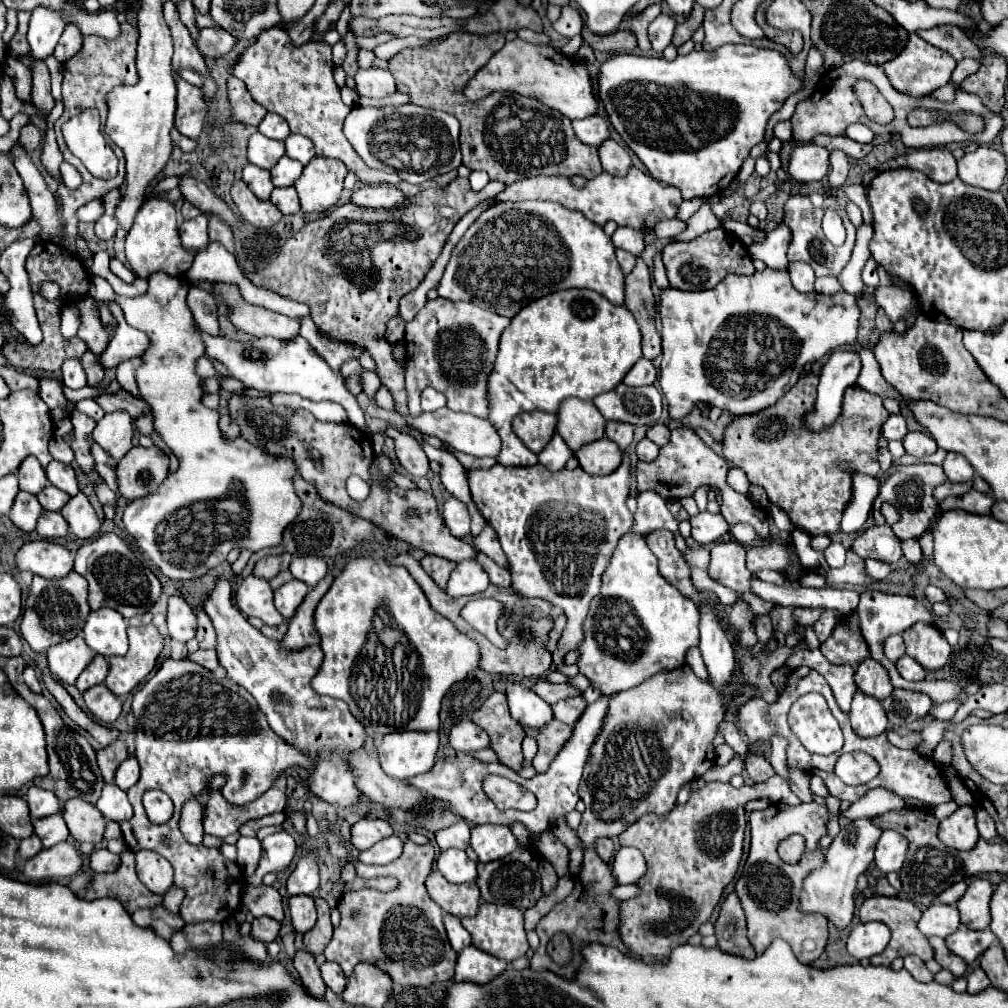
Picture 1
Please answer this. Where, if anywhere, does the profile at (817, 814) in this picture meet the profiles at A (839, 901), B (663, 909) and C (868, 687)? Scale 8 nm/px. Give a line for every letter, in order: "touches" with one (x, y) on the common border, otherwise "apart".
A: touches (800, 892)
B: touches (786, 803)
C: apart

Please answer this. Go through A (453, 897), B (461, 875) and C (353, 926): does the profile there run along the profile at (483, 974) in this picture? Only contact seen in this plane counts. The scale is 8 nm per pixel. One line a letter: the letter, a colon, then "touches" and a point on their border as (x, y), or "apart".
A: apart
B: apart
C: touches (454, 966)

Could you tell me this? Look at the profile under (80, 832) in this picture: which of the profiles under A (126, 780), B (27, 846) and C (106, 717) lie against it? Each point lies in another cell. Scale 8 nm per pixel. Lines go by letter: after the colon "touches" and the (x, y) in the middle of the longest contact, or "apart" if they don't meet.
A: apart
B: apart
C: apart

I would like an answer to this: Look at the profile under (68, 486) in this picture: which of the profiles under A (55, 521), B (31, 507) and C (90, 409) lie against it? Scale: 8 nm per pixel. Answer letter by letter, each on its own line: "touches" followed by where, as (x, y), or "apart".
A: apart
B: apart
C: apart

